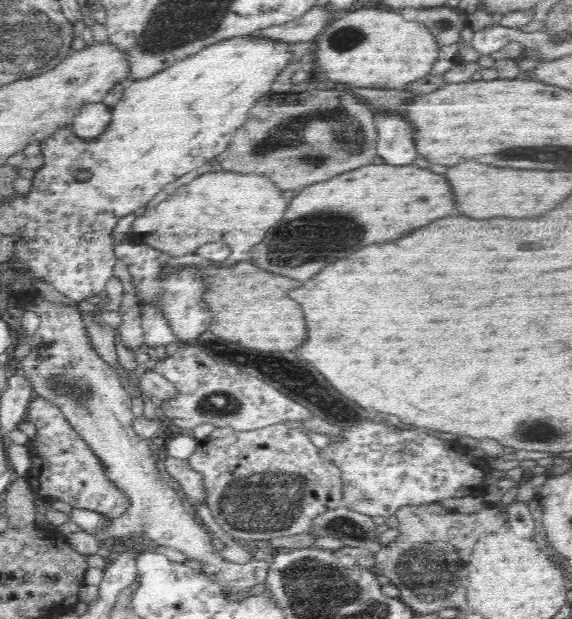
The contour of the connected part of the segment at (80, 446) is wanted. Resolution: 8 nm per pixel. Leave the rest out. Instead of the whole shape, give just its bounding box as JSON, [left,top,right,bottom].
[25,397,130,520]

